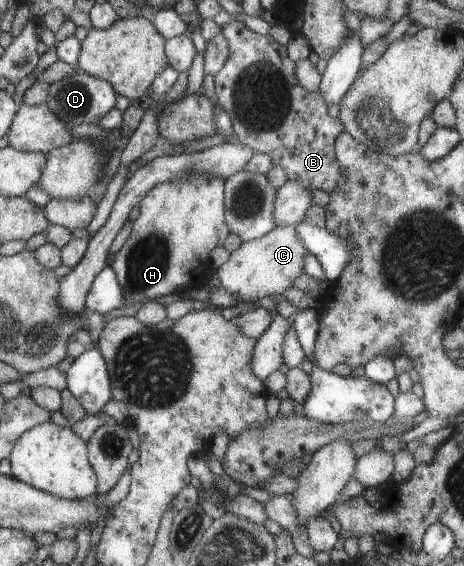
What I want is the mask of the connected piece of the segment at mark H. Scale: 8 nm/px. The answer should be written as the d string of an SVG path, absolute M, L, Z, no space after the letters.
M192 173L187 177L182 177L174 182L158 183L153 186L148 194L140 202L140 214L132 222L132 232L128 240L124 242L124 245L115 254L114 264L112 268L114 269L115 275L117 276L118 282L122 287L124 293L125 306L134 305L135 302L150 301L151 299L160 298L161 296L166 296L167 294L174 292L189 291L192 288L202 286L207 283L208 276L212 269L210 252L216 248L216 246L223 246L226 237L229 235L230 230L227 226L226 221L226 182L222 177L217 177L214 175L207 175L206 173Z

